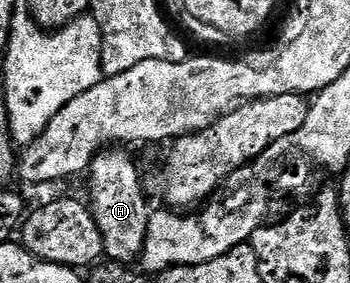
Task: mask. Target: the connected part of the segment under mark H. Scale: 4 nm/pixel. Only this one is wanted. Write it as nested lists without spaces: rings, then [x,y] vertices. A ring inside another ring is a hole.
[[[111,147],[91,158],[91,178],[87,181],[91,188],[89,208],[101,233],[106,260],[111,263],[131,263],[143,251],[149,208],[147,209],[147,197],[139,183],[139,171],[135,167],[134,159],[119,149],[122,148]]]

